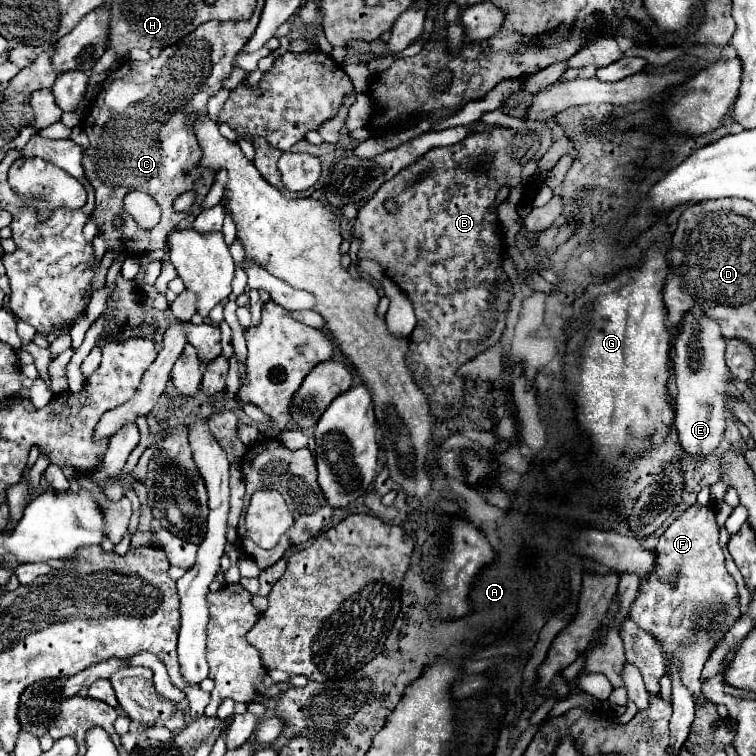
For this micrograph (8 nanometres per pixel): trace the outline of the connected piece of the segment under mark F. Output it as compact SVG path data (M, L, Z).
M694 503L686 509L658 539L658 545L654 547L654 571L642 579L642 587L628 613L640 629L660 643L666 659L678 659L680 681L692 695L700 693L700 671L714 645L742 615L736 581L726 571L718 531L716 509L712 503Z

